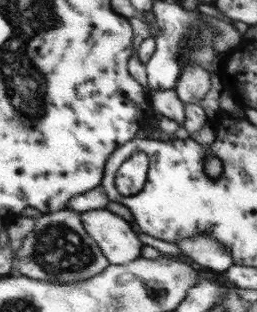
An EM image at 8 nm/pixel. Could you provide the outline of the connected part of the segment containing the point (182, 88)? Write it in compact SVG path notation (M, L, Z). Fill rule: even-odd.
M187 63L176 80L174 90L186 104L198 104L211 88L210 72L197 63Z

